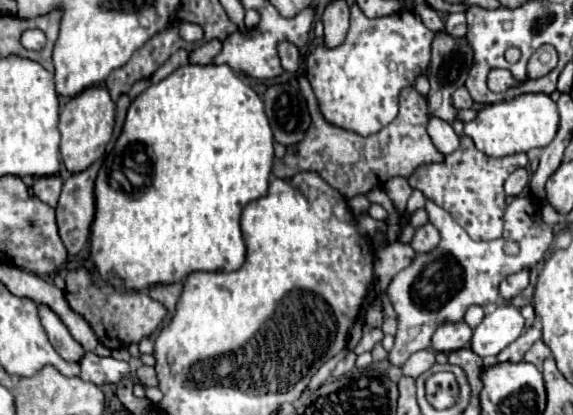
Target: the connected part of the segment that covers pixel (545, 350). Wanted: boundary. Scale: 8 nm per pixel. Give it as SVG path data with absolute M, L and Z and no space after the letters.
M538 339L532 347L530 347L530 351L526 353L526 357L524 357L524 361L528 361L528 363L532 363L532 365L536 365L538 369L542 367L542 363L544 363L544 359L550 355L550 347L542 341L542 339Z

